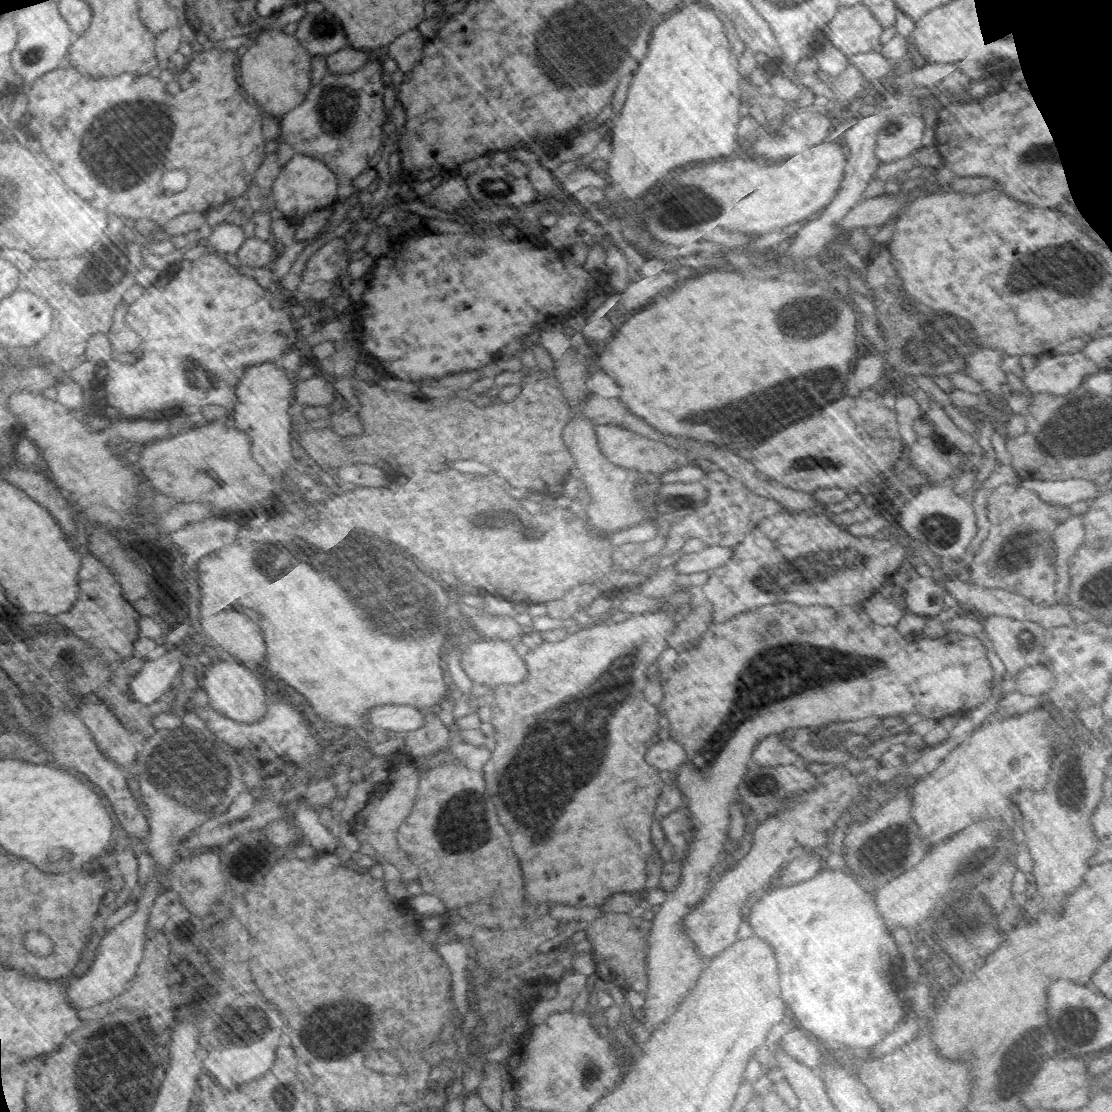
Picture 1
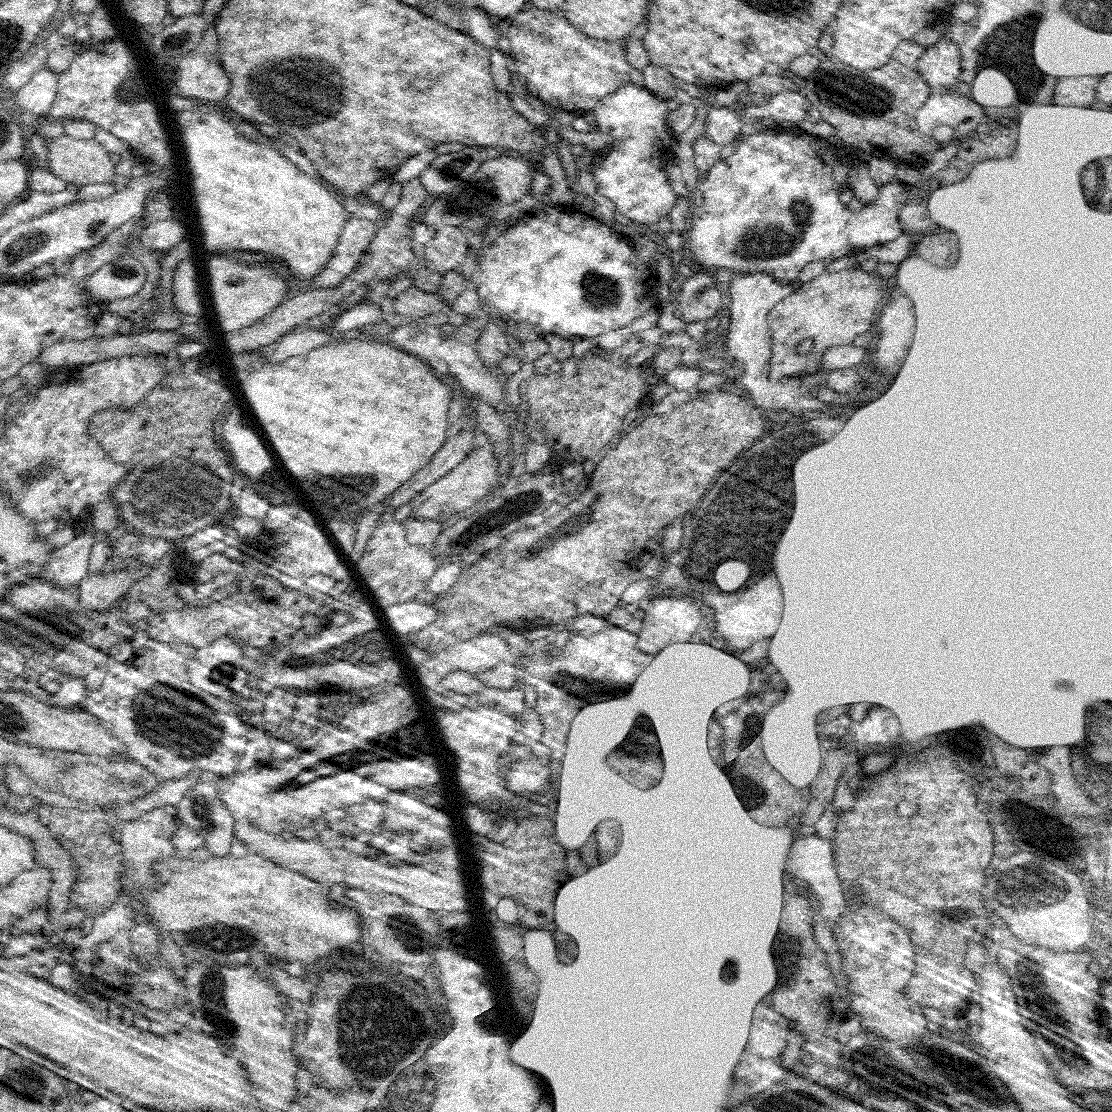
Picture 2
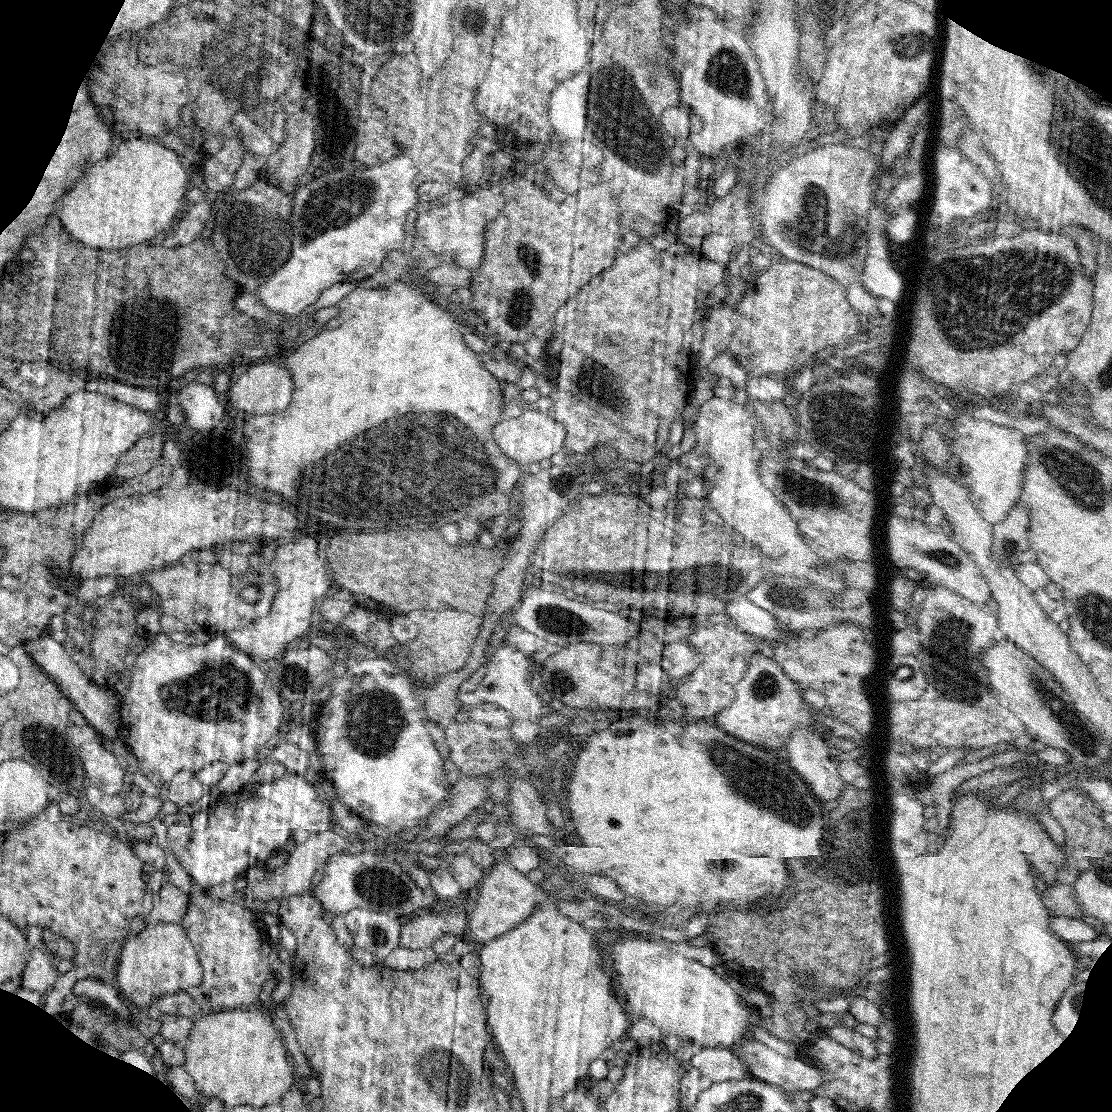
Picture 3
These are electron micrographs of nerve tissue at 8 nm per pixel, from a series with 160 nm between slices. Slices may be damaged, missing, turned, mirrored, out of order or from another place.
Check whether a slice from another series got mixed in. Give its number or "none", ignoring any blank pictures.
none

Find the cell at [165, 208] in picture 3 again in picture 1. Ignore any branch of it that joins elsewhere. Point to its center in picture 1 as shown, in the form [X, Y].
[40, 812]

